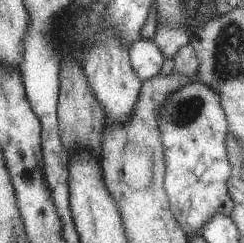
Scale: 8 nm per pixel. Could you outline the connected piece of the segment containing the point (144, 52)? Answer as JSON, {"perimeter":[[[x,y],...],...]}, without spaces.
{"perimeter":[[[143,37],[133,41],[129,48],[129,55],[131,67],[142,82],[160,74],[163,61],[165,61],[157,43],[153,39]]]}

